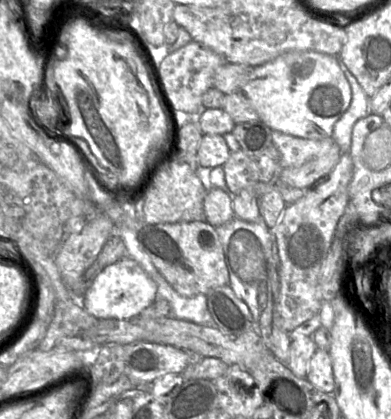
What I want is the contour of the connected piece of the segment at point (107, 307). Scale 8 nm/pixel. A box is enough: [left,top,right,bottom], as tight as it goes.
[83,256,158,319]

